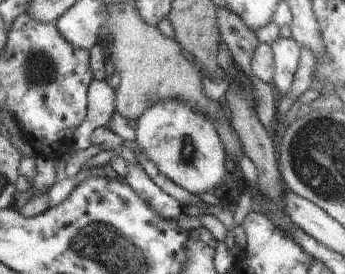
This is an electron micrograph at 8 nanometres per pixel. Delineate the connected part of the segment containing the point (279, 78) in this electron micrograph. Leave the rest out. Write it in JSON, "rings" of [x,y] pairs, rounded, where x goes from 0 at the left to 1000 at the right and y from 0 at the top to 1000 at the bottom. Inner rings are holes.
{"rings":[[[823,135],[786,161],[794,201],[791,314],[803,325],[806,354],[826,354],[846,321],[852,270],[870,234],[870,164],[846,139]]]}

